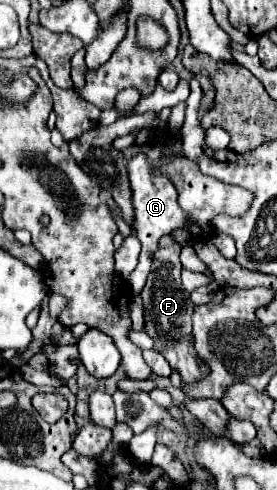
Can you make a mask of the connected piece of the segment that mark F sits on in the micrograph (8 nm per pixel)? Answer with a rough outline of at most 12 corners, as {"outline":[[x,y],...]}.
{"outline":[[163,236],[141,292],[145,332],[183,382],[209,368],[193,350],[181,246]]}

